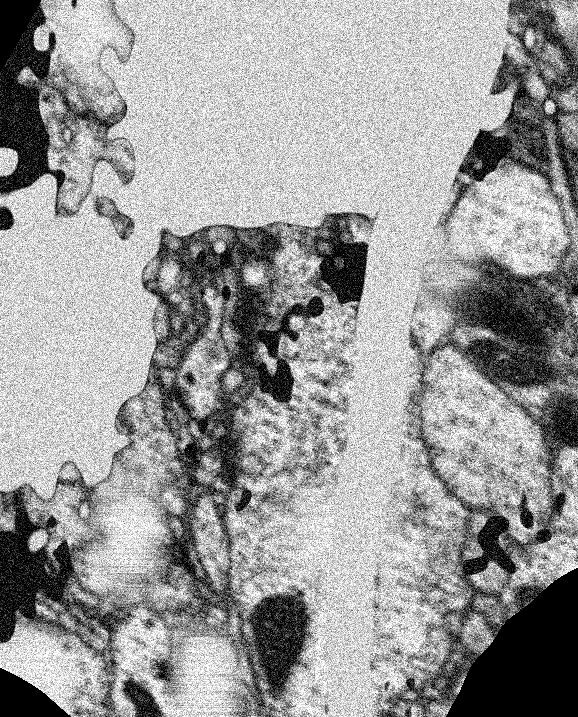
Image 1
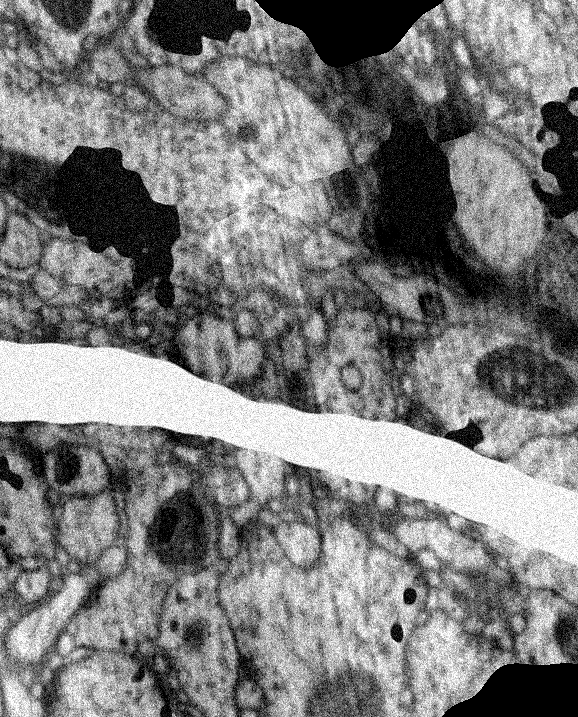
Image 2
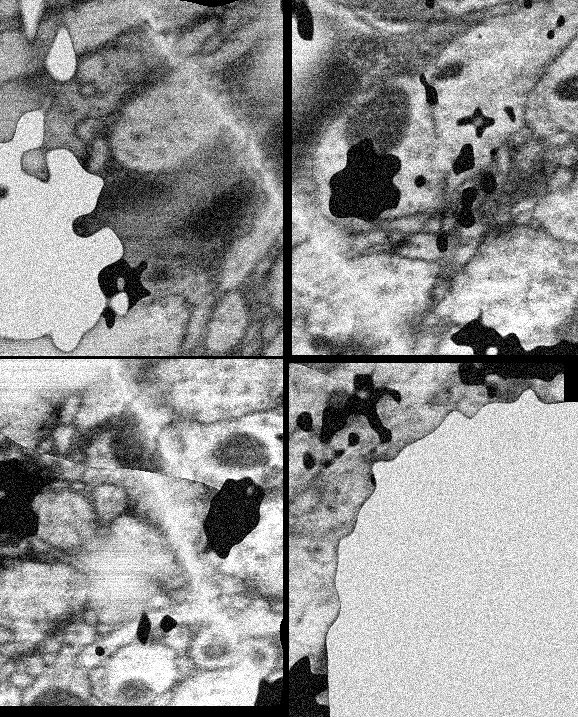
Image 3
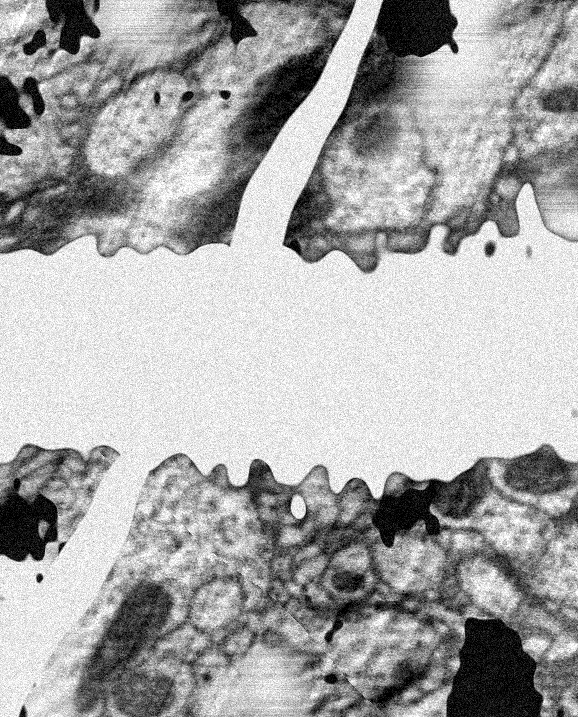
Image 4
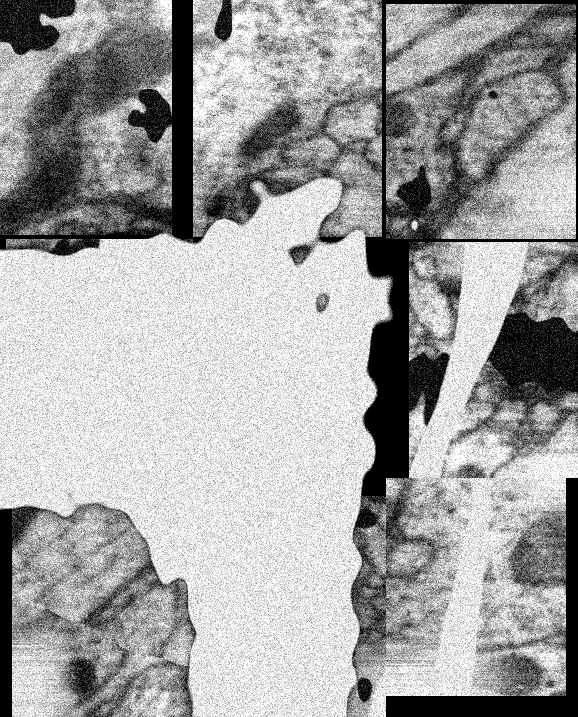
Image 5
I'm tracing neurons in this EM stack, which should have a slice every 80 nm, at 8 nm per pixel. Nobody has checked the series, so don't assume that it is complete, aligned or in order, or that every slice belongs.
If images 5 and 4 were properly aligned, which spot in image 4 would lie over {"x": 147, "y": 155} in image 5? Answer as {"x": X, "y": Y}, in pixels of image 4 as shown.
{"x": 406, "y": 180}

